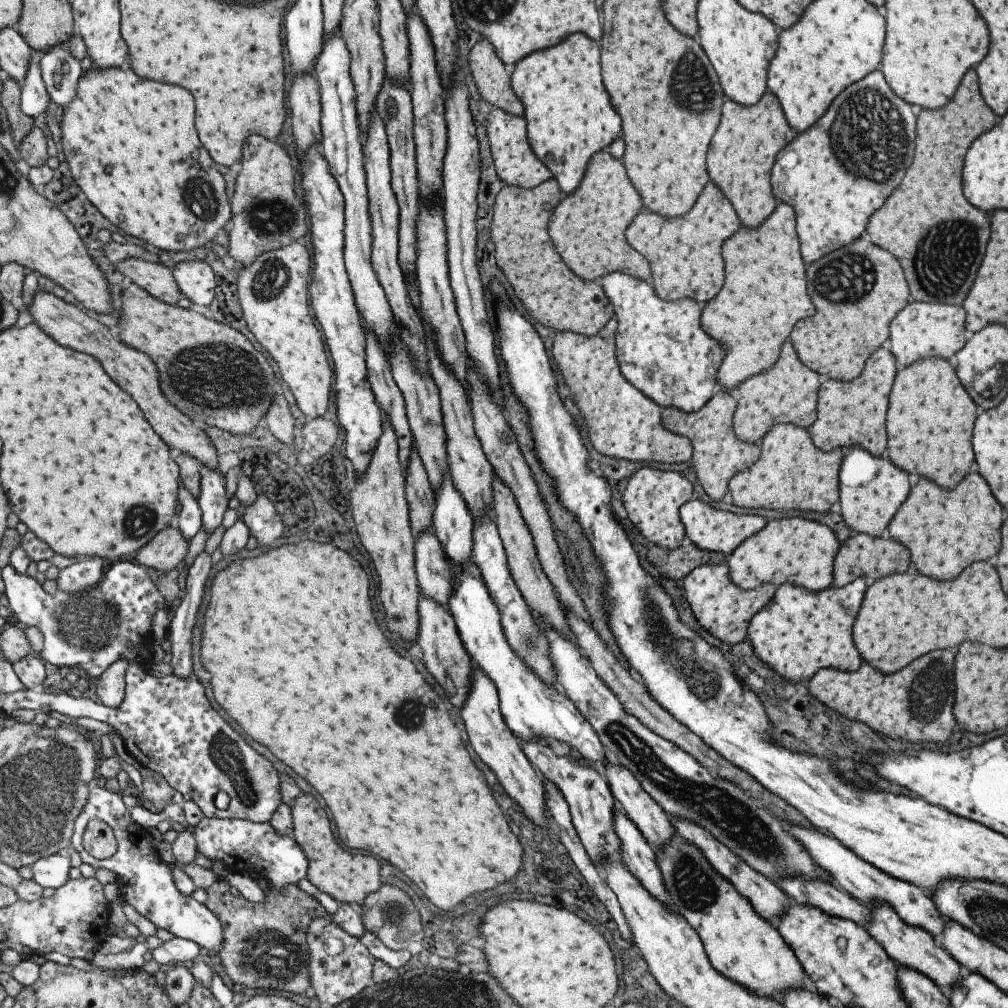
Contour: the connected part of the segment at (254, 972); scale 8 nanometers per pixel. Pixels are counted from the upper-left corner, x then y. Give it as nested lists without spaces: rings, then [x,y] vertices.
[[[217,878],[204,891],[206,900],[204,905],[215,915],[222,926],[222,945],[216,951],[225,974],[237,984],[245,988],[265,988],[277,992],[291,992],[291,994],[310,994],[310,974],[308,971],[308,946],[306,932],[310,922],[316,918],[329,919],[330,915],[313,897],[301,891],[297,885],[285,885],[281,888],[267,886],[264,891],[265,900],[254,903],[233,896],[229,893],[229,884],[224,878]]]

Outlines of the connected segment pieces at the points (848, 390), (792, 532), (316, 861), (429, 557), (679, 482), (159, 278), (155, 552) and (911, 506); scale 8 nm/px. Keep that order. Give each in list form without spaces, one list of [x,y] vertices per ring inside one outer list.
[[[879,348],[867,358],[863,372],[853,382],[823,382],[817,392],[817,418],[809,428],[811,442],[821,450],[843,448],[857,444],[873,456],[881,456],[885,450],[885,408],[891,382],[895,378],[895,358]]]
[[[799,517],[781,518],[781,520],[767,522],[763,530],[759,530],[740,542],[739,546],[727,555],[725,562],[729,580],[741,590],[754,589],[767,582],[771,582],[775,586],[787,582],[787,584],[817,592],[817,590],[825,590],[831,586],[832,564],[839,547],[840,543],[835,540],[835,535],[827,526],[821,526],[816,521]]]
[[[302,793],[295,797],[290,807],[290,815],[292,818],[291,837],[300,846],[308,862],[306,879],[317,890],[325,892],[338,904],[350,903],[357,908],[368,894],[375,892],[380,887],[382,883],[379,881],[377,860],[367,854],[345,852],[331,836],[327,814],[312,795]]]
[[[429,529],[414,539],[414,569],[420,594],[447,607],[453,576],[439,541]]]
[[[642,467],[629,477],[623,492],[623,508],[627,518],[649,544],[665,550],[679,548],[685,541],[684,528],[679,520],[678,508],[693,498],[690,482],[673,471],[660,471]]]
[[[128,258],[116,263],[115,269],[127,276],[131,283],[168,305],[175,305],[179,298],[183,298],[172,272],[164,265]]]
[[[167,525],[137,551],[134,561],[144,568],[169,572],[182,564],[188,542],[177,527]]]
[[[975,472],[967,474],[963,482],[955,490],[939,490],[933,482],[919,478],[919,482],[911,488],[907,500],[899,506],[891,517],[885,530],[885,538],[891,538],[905,546],[911,554],[911,562],[915,564],[917,572],[931,578],[931,580],[953,580],[965,566],[977,560],[989,560],[999,550],[999,526],[1001,526],[1003,510],[991,496],[985,480]]]

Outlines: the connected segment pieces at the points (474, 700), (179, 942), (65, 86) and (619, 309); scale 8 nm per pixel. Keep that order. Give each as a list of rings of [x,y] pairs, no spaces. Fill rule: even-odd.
[[[473,665],[472,679],[469,686],[470,692],[457,714],[463,720],[467,740],[475,754],[483,760],[483,764],[489,766],[489,770],[495,774],[497,782],[505,791],[505,794],[512,798],[519,806],[524,817],[538,827],[554,828],[544,801],[544,788],[542,780],[535,774],[535,771],[523,754],[521,740],[519,740],[503,722],[499,712],[498,696],[493,683]]]
[[[173,937],[168,941],[162,942],[154,949],[149,950],[155,967],[165,969],[175,966],[179,962],[194,960],[199,952],[200,946],[187,939]]]
[[[63,42],[43,52],[38,65],[49,98],[63,108],[75,96],[76,82],[82,74],[79,61]]]
[[[620,272],[602,276],[599,285],[611,303],[616,319],[615,356],[623,378],[660,407],[671,407],[687,414],[697,412],[712,397],[715,375],[723,358],[719,344],[701,330],[699,306],[693,300],[661,300],[648,280],[641,282]]]

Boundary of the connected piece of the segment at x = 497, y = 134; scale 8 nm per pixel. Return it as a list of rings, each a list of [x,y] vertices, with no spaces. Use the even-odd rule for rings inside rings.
[[[492,108],[486,116],[485,130],[485,140],[488,141],[490,146],[494,169],[503,184],[530,189],[552,178],[552,174],[547,170],[547,167],[544,167],[535,158],[530,149],[527,142],[524,117],[513,116],[501,109]]]

